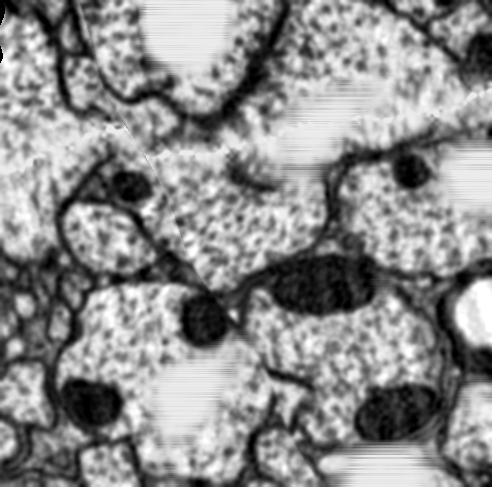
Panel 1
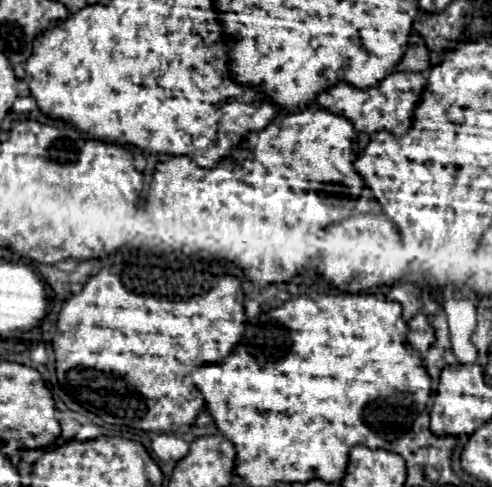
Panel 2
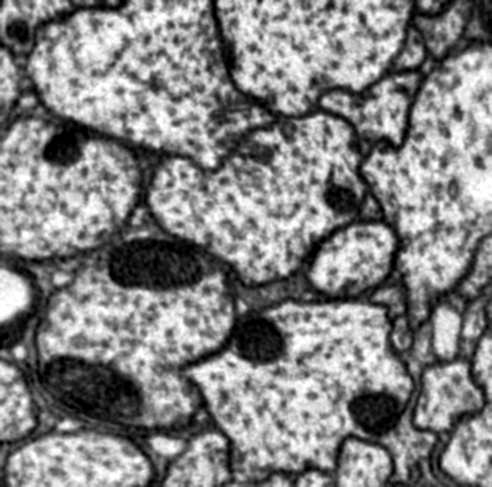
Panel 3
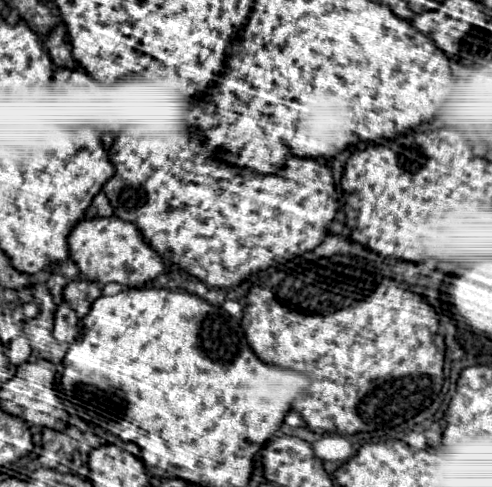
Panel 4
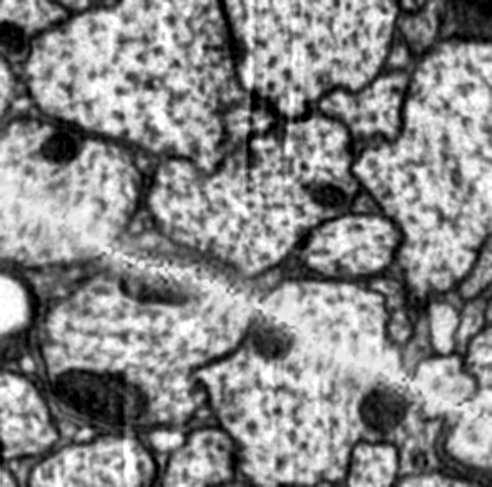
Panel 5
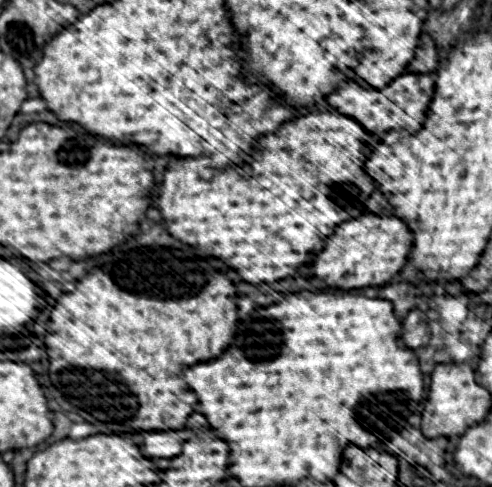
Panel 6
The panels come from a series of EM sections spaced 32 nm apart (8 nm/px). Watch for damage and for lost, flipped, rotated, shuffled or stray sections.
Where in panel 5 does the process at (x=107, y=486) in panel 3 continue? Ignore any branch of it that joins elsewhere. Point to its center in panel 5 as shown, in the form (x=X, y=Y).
(x=109, y=475)

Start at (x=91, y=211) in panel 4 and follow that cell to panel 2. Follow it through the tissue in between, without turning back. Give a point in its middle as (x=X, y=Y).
(x=367, y=204)

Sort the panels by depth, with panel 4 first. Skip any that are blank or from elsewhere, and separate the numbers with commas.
4, 1, 6, 2, 5, 3

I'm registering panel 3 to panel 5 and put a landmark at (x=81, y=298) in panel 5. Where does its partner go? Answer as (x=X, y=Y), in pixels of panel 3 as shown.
(x=79, y=286)

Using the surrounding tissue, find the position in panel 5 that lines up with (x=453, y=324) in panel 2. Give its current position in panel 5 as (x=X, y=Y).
(x=435, y=320)

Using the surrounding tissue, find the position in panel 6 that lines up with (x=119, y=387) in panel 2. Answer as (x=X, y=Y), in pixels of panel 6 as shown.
(x=110, y=385)

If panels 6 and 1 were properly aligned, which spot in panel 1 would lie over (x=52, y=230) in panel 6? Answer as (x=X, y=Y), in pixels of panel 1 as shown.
(x=432, y=248)

